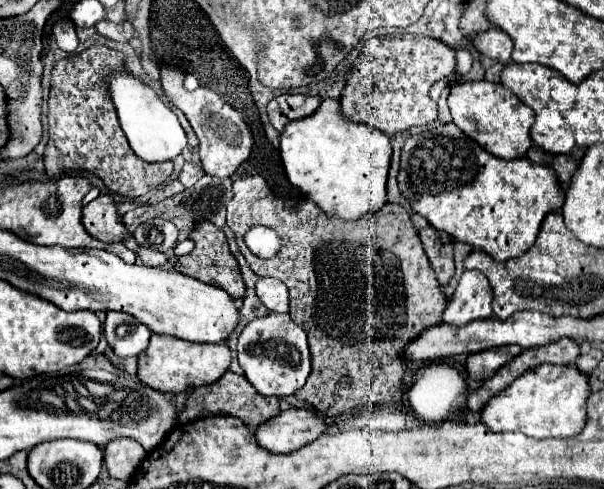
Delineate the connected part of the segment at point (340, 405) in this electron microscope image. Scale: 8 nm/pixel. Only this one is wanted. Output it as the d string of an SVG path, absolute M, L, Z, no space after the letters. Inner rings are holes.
M247 176L233 182L233 198L227 204L227 224L235 232L237 246L251 270L259 276L271 276L287 284L291 296L289 314L307 334L313 370L307 384L295 392L295 398L303 400L309 408L327 414L327 418L337 418L347 410L363 408L367 404L391 404L393 396L399 396L399 386L405 374L405 364L399 360L403 346L433 324L441 324L447 306L443 288L439 288L435 272L431 272L417 228L411 222L411 214L407 214L403 206L387 202L377 212L345 222L325 214L307 198L279 198L269 190L261 176ZM255 224L271 226L283 242L279 254L271 260L261 260L245 246L245 226Z

